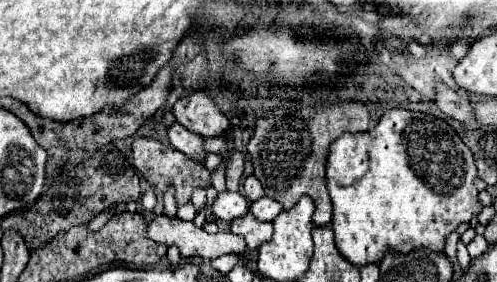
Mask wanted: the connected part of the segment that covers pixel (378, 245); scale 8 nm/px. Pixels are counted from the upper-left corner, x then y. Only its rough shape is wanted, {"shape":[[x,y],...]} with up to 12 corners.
{"shape":[[387,110],[327,156],[337,250],[443,252],[481,212],[471,150]]}

